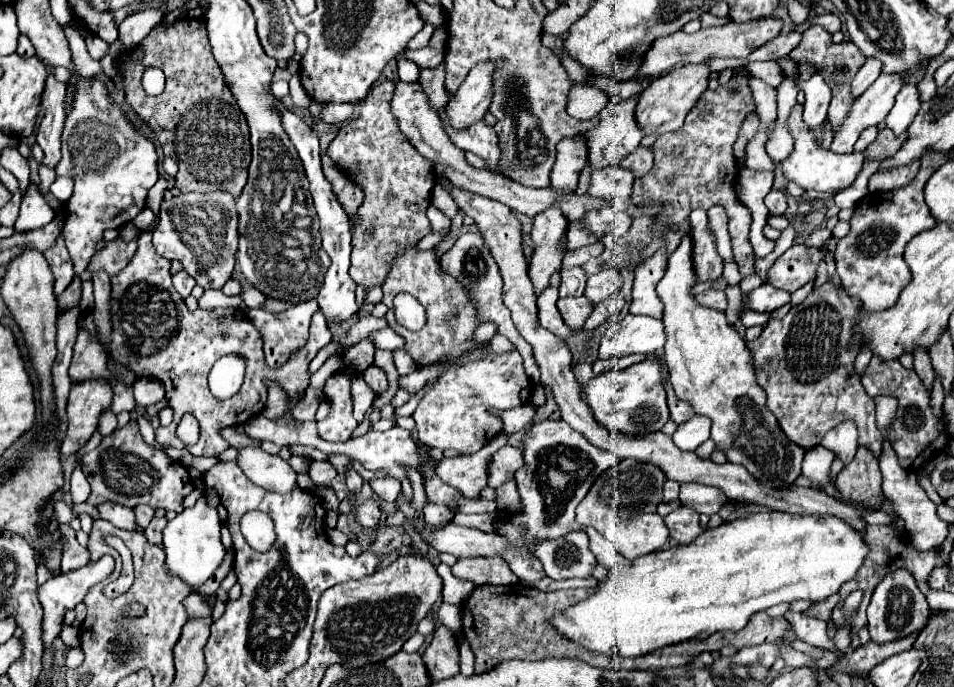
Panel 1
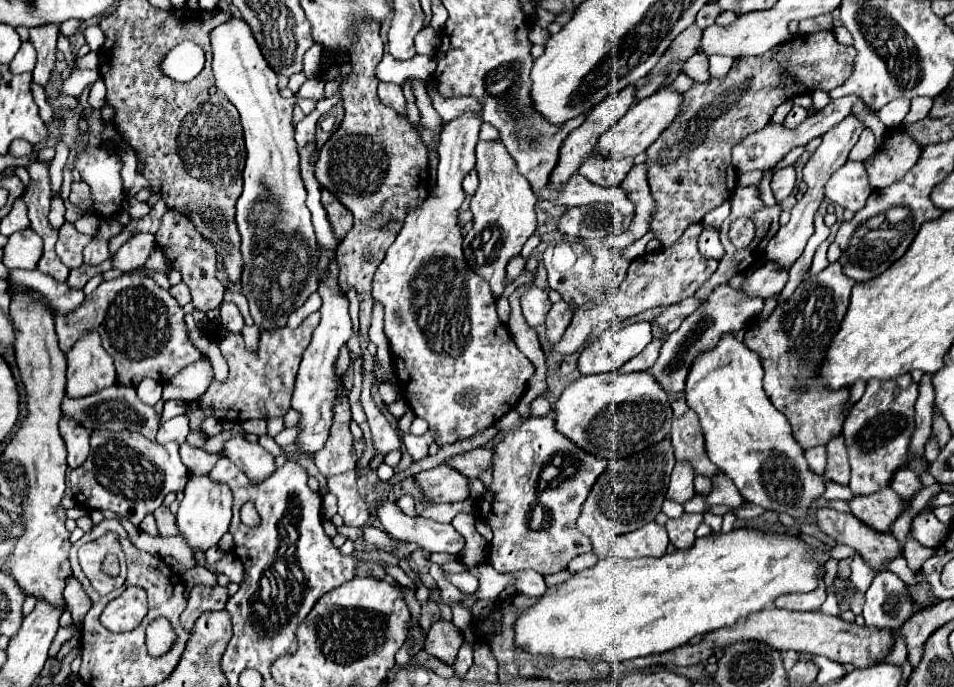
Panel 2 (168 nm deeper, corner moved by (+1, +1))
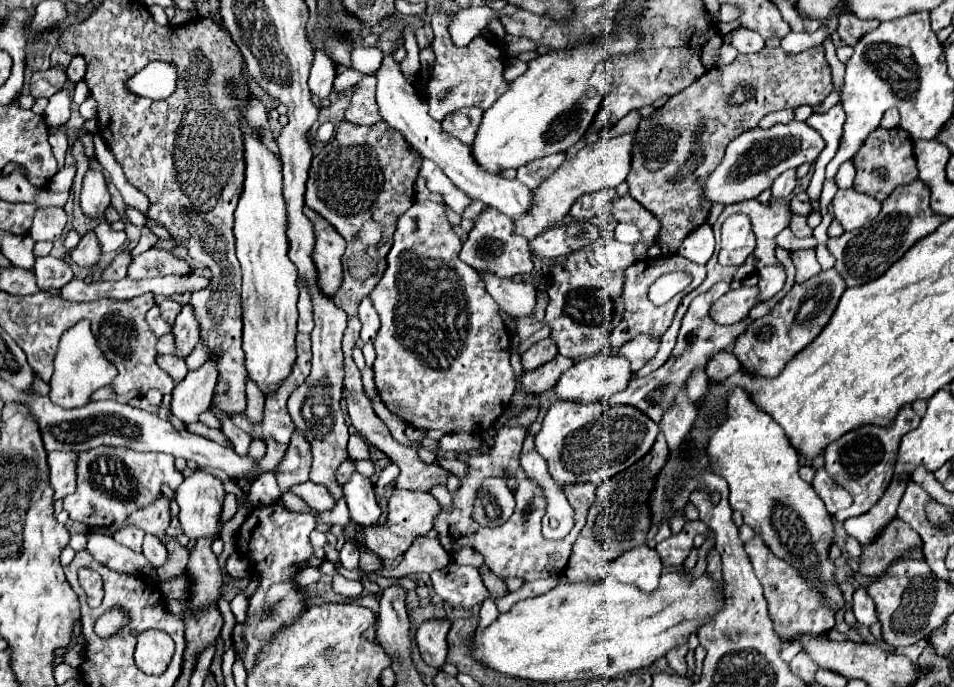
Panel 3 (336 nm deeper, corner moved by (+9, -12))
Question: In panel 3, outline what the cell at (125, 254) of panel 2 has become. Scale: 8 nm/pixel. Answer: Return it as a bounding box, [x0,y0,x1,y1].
[128,246,192,280]

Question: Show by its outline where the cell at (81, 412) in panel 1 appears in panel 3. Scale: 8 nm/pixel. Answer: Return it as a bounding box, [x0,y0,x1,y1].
[48,452,76,498]

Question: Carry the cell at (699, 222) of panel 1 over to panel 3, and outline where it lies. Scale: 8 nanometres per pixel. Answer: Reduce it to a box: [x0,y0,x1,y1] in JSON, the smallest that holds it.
[610,254,706,348]

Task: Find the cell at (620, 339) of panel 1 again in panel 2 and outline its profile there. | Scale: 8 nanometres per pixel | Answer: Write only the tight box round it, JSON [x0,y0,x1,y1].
[578,321,652,375]

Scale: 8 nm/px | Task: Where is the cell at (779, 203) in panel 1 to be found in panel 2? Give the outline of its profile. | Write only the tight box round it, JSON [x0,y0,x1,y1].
[772,165,796,203]

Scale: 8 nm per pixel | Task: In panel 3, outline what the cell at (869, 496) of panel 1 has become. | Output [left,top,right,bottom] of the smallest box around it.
[860,518,922,576]

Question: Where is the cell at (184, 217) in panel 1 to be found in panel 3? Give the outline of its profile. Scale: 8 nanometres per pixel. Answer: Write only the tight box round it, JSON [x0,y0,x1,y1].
[172,304,200,358]

